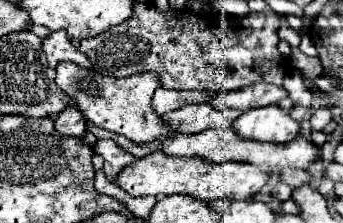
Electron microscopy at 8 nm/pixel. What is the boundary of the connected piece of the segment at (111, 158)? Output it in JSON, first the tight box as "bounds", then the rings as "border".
{"bounds":[92,140,136,182],"border":[[[96,140],[92,150],[94,150],[94,154],[104,158],[104,174],[108,176],[110,182],[114,182],[114,178],[118,176],[118,172],[124,166],[128,166],[128,164],[132,164],[136,160],[136,156],[126,152],[114,140]]]}

